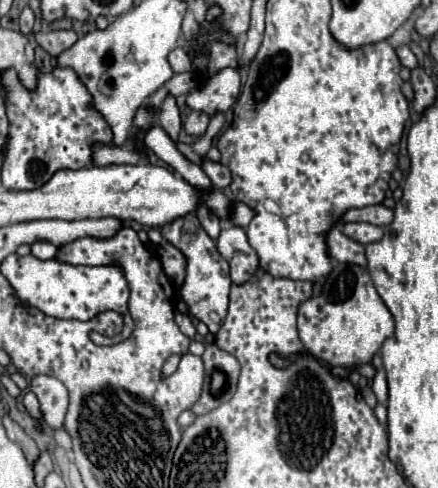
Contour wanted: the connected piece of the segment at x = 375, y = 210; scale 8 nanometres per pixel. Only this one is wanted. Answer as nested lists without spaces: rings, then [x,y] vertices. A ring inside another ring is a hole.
[[[368,205],[368,207],[362,207],[362,209],[350,209],[342,217],[342,223],[348,223],[348,221],[366,221],[366,223],[384,227],[384,225],[388,225],[392,221],[392,217],[394,217],[392,209],[388,209],[384,205]]]

